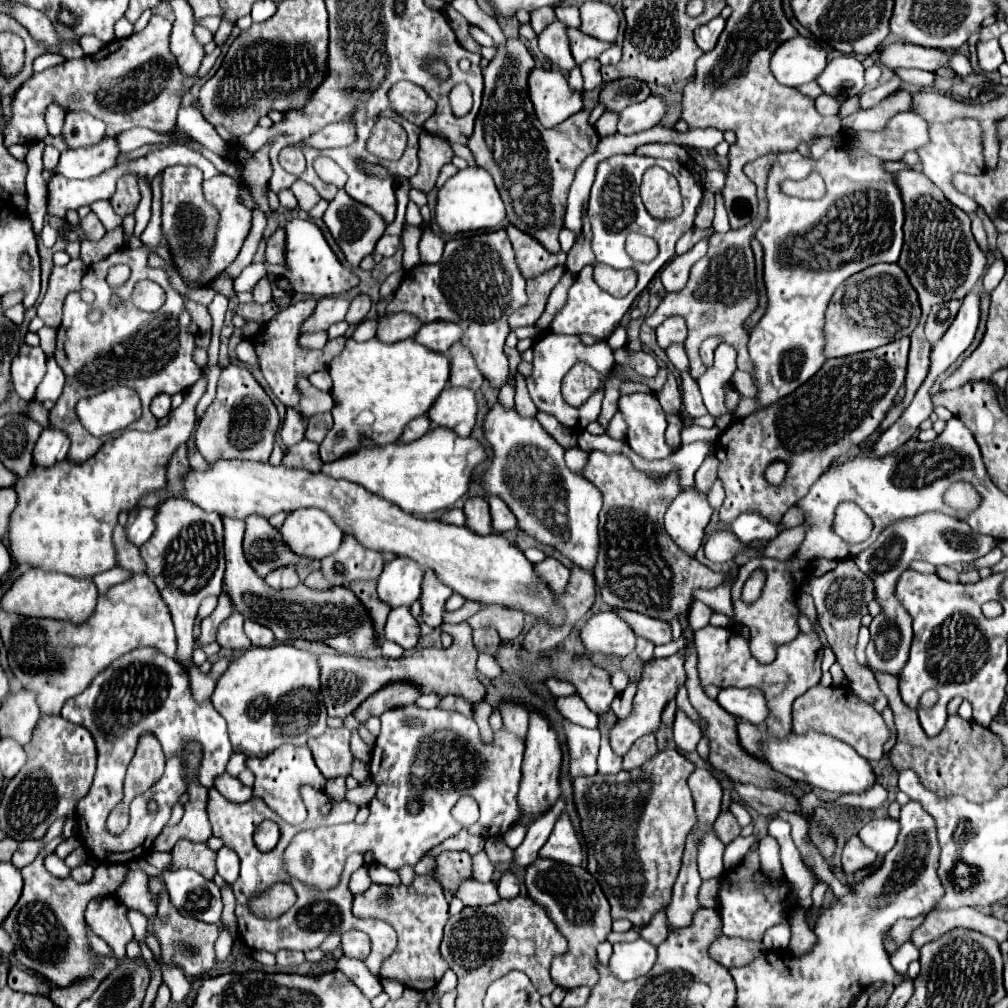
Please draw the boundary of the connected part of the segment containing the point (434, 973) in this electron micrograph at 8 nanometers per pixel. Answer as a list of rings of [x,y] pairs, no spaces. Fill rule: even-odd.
[[[417,876],[411,886],[383,886],[371,884],[365,892],[355,896],[353,914],[357,918],[375,918],[391,924],[399,936],[399,946],[393,956],[383,964],[381,976],[397,980],[405,988],[419,992],[431,990],[437,986],[449,964],[439,952],[443,938],[443,926],[449,920],[449,904],[443,894],[443,888],[431,876]]]

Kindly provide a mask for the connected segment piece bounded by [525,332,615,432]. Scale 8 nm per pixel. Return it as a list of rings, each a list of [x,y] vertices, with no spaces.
[[[547,332],[547,334],[539,336],[533,342],[531,350],[533,350],[533,372],[525,378],[525,384],[527,384],[527,390],[529,390],[529,396],[531,396],[533,404],[537,406],[537,410],[555,416],[563,426],[571,428],[573,432],[583,432],[589,422],[597,420],[597,414],[601,412],[603,392],[601,390],[593,392],[593,396],[585,404],[581,404],[581,406],[575,408],[575,406],[569,406],[563,400],[563,396],[561,395],[561,382],[567,372],[571,370],[571,366],[577,364],[577,362],[585,362],[585,364],[593,366],[593,370],[603,372],[603,374],[611,372],[611,364],[615,362],[613,350],[609,346],[603,346],[603,344],[585,346],[577,336],[555,334],[555,332]]]

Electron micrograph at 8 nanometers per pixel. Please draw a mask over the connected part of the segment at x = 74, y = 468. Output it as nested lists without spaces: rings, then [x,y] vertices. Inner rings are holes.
[[[209,352],[209,360],[203,366],[201,378],[197,384],[185,394],[185,400],[179,408],[171,410],[169,424],[163,428],[155,428],[153,432],[137,432],[137,430],[125,430],[115,440],[109,440],[101,446],[101,450],[91,456],[89,460],[77,464],[77,462],[57,462],[55,466],[41,468],[35,466],[25,478],[19,478],[19,482],[13,486],[17,492],[17,508],[13,510],[9,518],[9,552],[17,564],[29,564],[33,568],[41,568],[47,572],[63,572],[75,578],[89,578],[99,572],[105,572],[115,566],[115,548],[113,548],[113,528],[117,524],[117,516],[121,510],[133,510],[137,506],[137,500],[147,494],[155,492],[159,488],[167,486],[165,480],[165,464],[169,462],[173,450],[181,442],[187,442],[195,428],[195,404],[205,394],[207,388],[207,370],[215,366],[219,360],[219,354]]]

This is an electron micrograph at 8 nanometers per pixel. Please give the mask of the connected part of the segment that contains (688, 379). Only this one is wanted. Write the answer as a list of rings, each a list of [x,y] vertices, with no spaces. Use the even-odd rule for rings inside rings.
[[[681,372],[679,378],[681,378],[681,392],[683,392],[683,406],[685,406],[687,414],[693,418],[703,416],[707,412],[707,408],[701,400],[701,392],[699,392],[697,382],[693,380],[693,376],[689,372]]]

